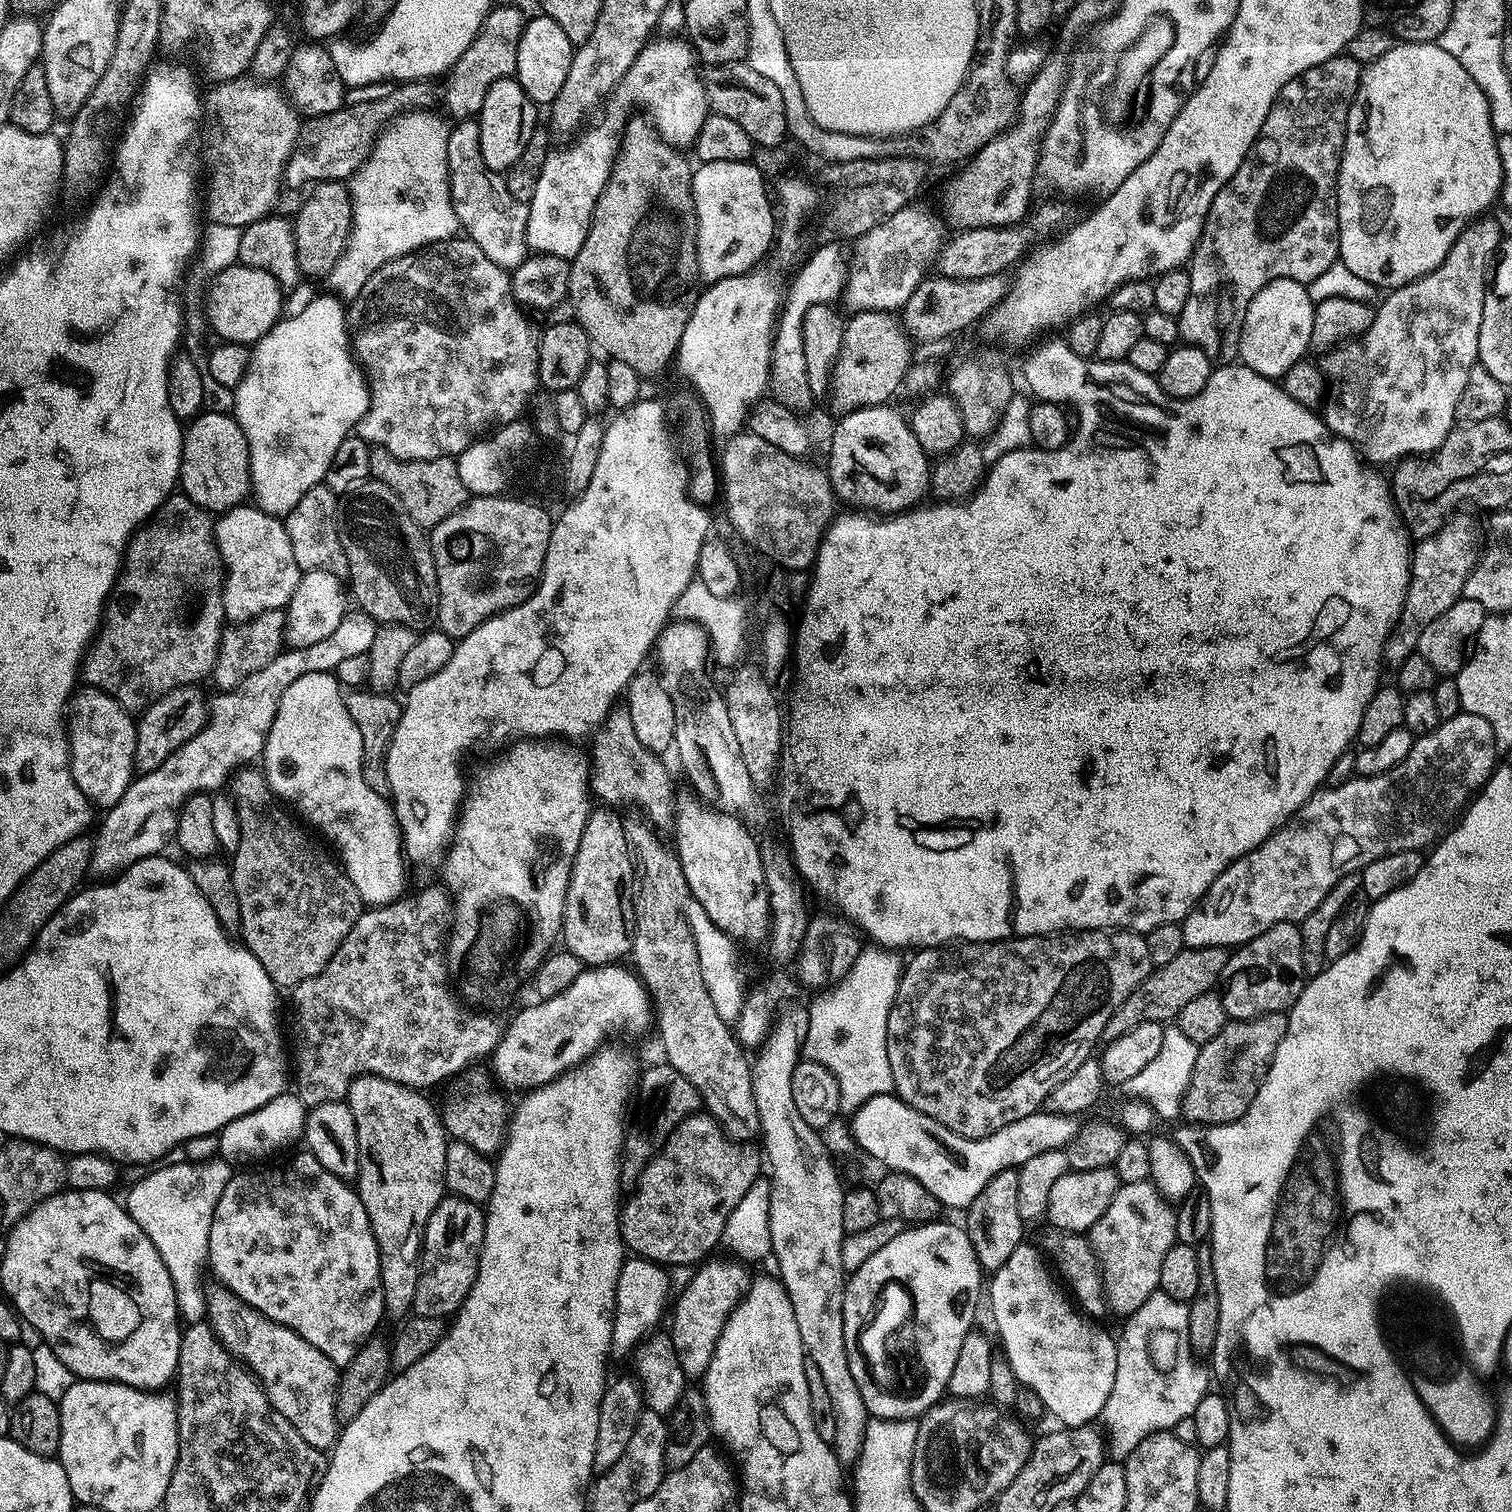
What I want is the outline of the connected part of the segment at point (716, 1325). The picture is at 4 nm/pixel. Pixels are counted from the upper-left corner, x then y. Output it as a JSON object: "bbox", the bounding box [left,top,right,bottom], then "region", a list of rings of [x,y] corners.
{"bbox":[670,1260,750,1381],"region":[[[712,1260],[697,1267],[693,1271],[697,1272],[676,1300],[670,1335],[674,1342],[674,1350],[678,1354],[678,1366],[682,1366],[684,1371],[685,1381],[703,1381],[710,1366],[710,1358],[718,1346],[718,1338],[730,1318],[732,1309],[739,1306],[740,1300],[748,1292],[750,1275],[748,1276],[747,1270],[744,1269],[747,1267],[743,1263],[728,1260]]]}

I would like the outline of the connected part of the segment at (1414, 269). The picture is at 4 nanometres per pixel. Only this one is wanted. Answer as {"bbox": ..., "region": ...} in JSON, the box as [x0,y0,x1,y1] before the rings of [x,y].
{"bbox":[1336,43,1506,290],"region":[[[1393,43],[1382,58],[1367,65],[1360,73],[1360,85],[1356,91],[1356,101],[1348,111],[1348,125],[1344,135],[1344,152],[1340,156],[1340,173],[1336,176],[1336,213],[1338,214],[1338,230],[1340,231],[1339,263],[1344,264],[1358,278],[1366,278],[1377,290],[1405,288],[1418,278],[1430,274],[1450,254],[1454,242],[1462,234],[1466,225],[1483,217],[1492,203],[1496,204],[1500,194],[1500,184],[1506,179],[1504,164],[1500,161],[1500,148],[1496,145],[1498,133],[1492,129],[1490,110],[1482,90],[1478,90],[1478,82],[1462,70],[1462,62],[1454,58],[1454,54],[1446,54],[1439,43],[1405,44]]]}

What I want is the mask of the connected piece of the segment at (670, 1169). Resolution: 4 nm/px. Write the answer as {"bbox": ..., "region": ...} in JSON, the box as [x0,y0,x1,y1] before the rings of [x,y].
{"bbox":[620,1114,762,1266],"region":[[[697,1114],[686,1117],[675,1132],[668,1133],[668,1139],[663,1143],[662,1149],[649,1161],[647,1167],[644,1168],[639,1180],[634,1186],[632,1197],[627,1197],[626,1203],[623,1205],[620,1213],[620,1235],[624,1238],[624,1243],[629,1249],[632,1248],[637,1257],[646,1260],[655,1260],[661,1266],[669,1266],[668,1264],[692,1264],[696,1266],[705,1258],[711,1257],[711,1252],[715,1250],[724,1238],[724,1227],[730,1218],[730,1214],[734,1210],[734,1206],[738,1206],[738,1202],[742,1202],[742,1198],[746,1198],[746,1190],[750,1190],[750,1186],[754,1186],[756,1180],[762,1176],[762,1156],[759,1151],[752,1149],[753,1145],[748,1142],[741,1142],[733,1139],[732,1136],[725,1131],[723,1125],[719,1124],[711,1114]]]}

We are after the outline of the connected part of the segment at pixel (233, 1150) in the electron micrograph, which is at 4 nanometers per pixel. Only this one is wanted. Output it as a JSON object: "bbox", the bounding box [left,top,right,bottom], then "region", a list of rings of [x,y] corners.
{"bbox":[218,1092,307,1166],"region":[[[294,1092],[280,1093],[278,1098],[272,1099],[266,1106],[250,1114],[239,1116],[222,1128],[218,1134],[220,1142],[219,1155],[221,1159],[236,1166],[246,1166],[248,1162],[262,1162],[303,1139],[307,1107]]]}

